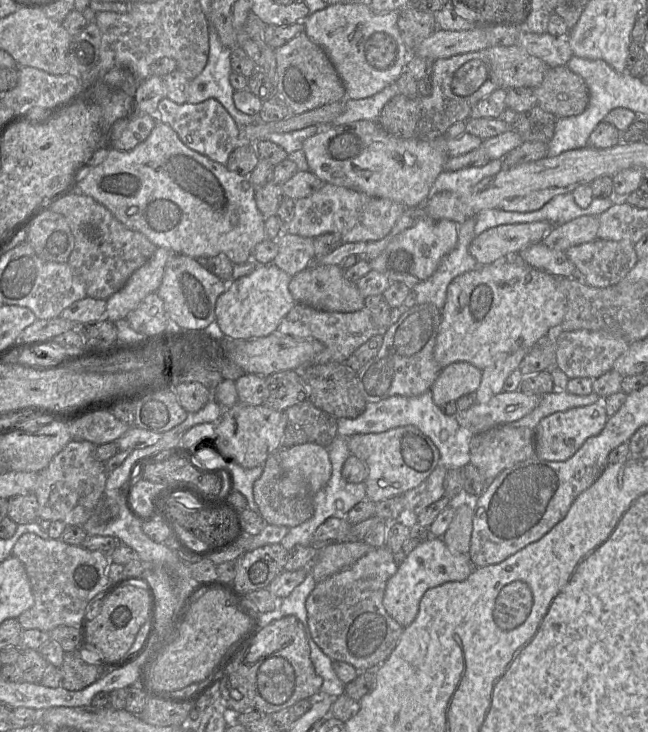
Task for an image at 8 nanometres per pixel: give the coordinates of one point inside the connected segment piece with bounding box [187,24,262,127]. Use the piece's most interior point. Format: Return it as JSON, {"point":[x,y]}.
{"point":[213,82]}

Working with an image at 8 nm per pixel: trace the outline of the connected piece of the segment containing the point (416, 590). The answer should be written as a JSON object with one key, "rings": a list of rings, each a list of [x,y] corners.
{"rings":[[[442,538],[423,539],[406,556],[396,573],[387,581],[383,606],[387,613],[405,628],[415,620],[421,598],[428,589],[451,581],[466,580],[473,569],[474,566],[468,555],[451,552]]]}

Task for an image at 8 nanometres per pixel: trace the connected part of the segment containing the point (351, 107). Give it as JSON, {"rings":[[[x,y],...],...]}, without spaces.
{"rings":[[[393,83],[368,98],[345,98],[346,104],[344,111],[329,126],[338,126],[360,120],[378,121],[384,105],[396,94],[398,94],[398,90],[396,84]]]}

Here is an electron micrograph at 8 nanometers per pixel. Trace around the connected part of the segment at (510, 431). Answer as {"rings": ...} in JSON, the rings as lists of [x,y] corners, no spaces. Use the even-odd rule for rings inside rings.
{"rings":[[[502,424],[473,436],[470,443],[470,462],[491,482],[504,470],[536,456],[535,433],[527,427],[513,428]]]}

